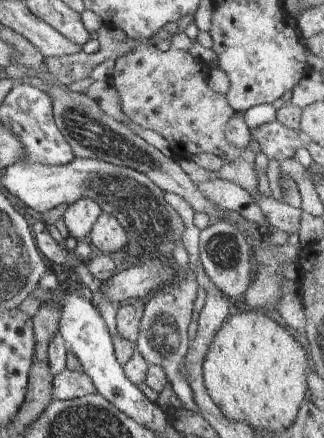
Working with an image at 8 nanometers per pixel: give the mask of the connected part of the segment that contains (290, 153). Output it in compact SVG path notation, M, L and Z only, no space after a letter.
M278 121L265 124L251 132L258 141L261 151L271 159L281 160L294 157L295 150L305 146L302 133L289 129Z

